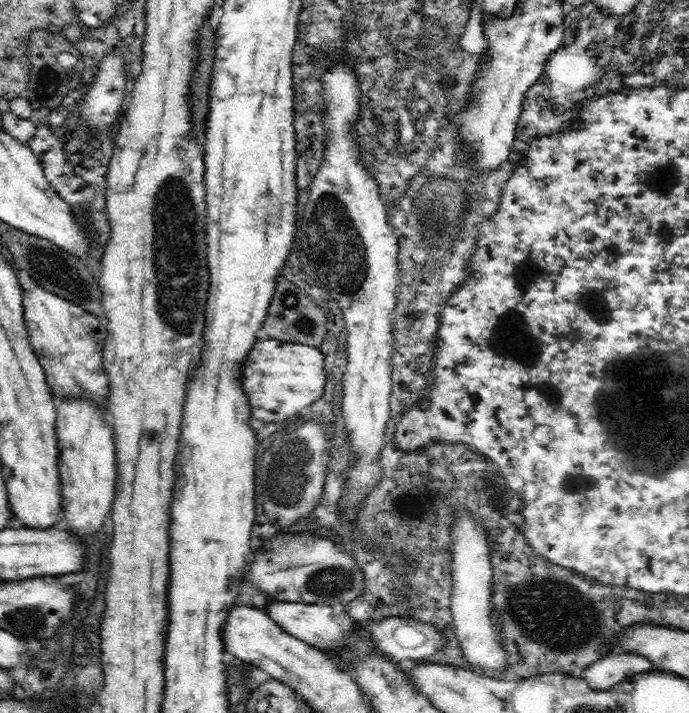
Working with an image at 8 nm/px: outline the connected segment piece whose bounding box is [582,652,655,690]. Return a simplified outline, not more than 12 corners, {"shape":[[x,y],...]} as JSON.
{"shape":[[640,654],[596,660],[582,674],[592,689],[609,689],[654,663]]}

